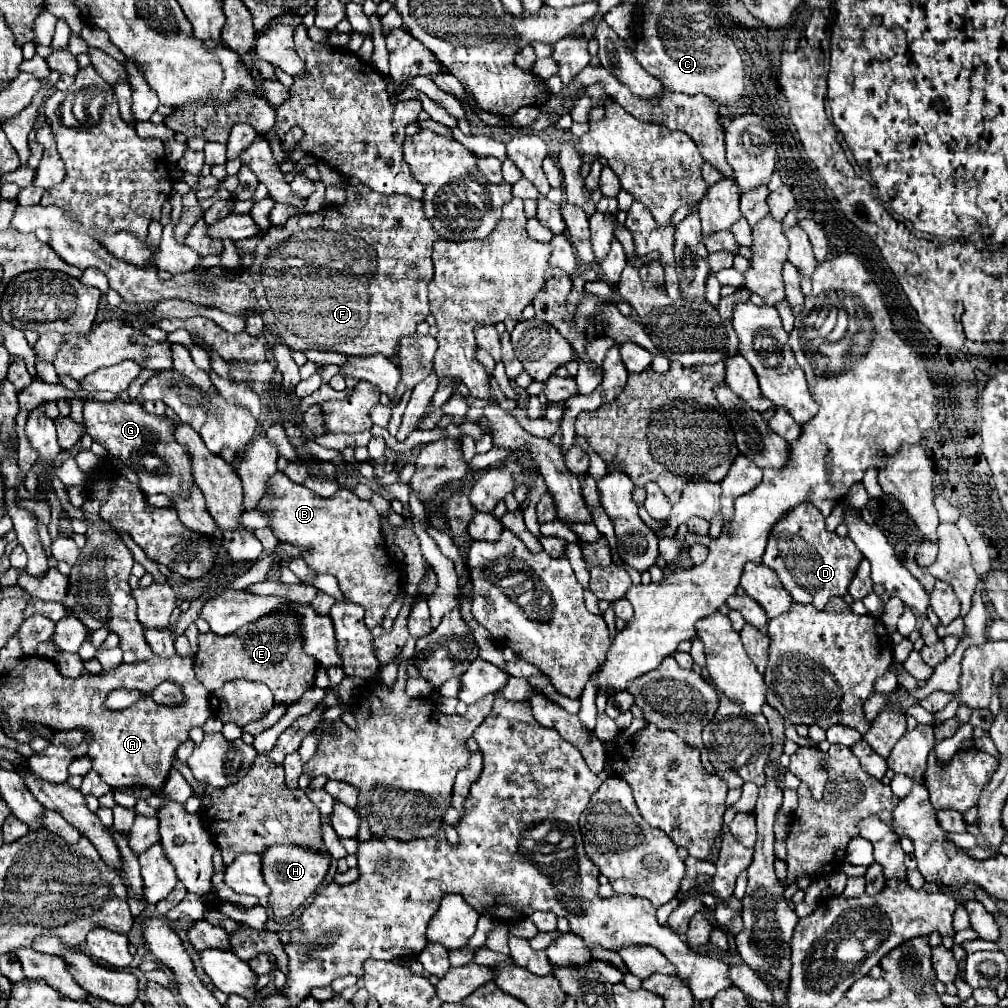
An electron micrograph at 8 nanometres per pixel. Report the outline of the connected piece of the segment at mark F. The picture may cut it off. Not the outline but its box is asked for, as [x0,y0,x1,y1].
[50,184,440,360]

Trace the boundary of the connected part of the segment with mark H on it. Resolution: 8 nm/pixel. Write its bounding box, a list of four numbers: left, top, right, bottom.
[262,844,330,918]

